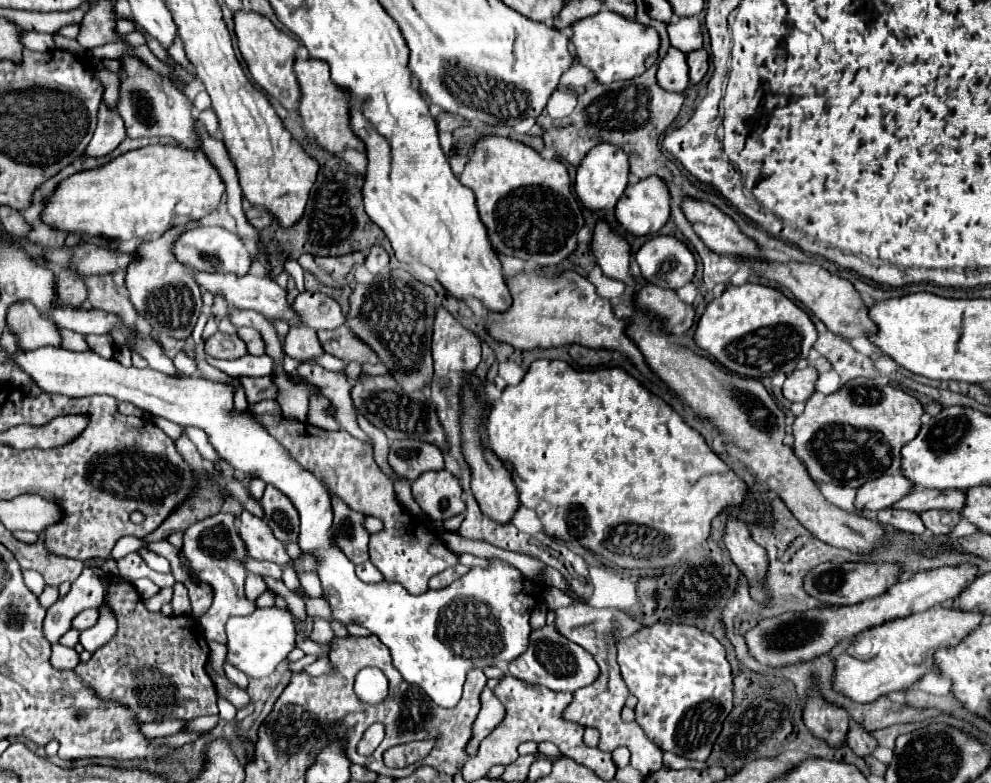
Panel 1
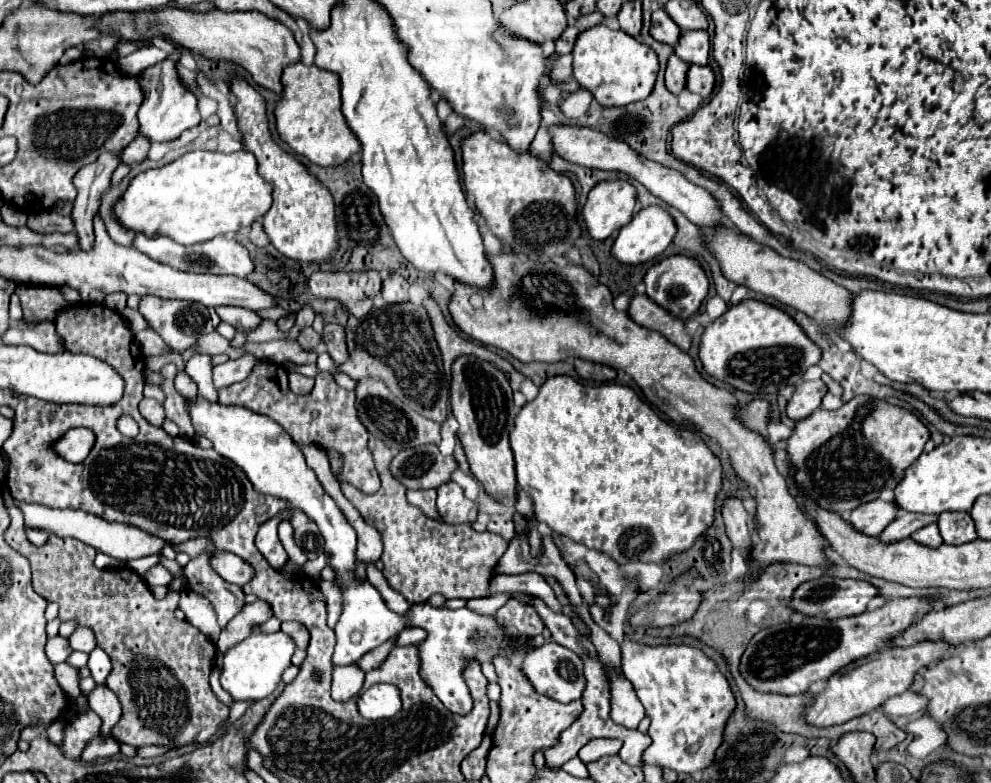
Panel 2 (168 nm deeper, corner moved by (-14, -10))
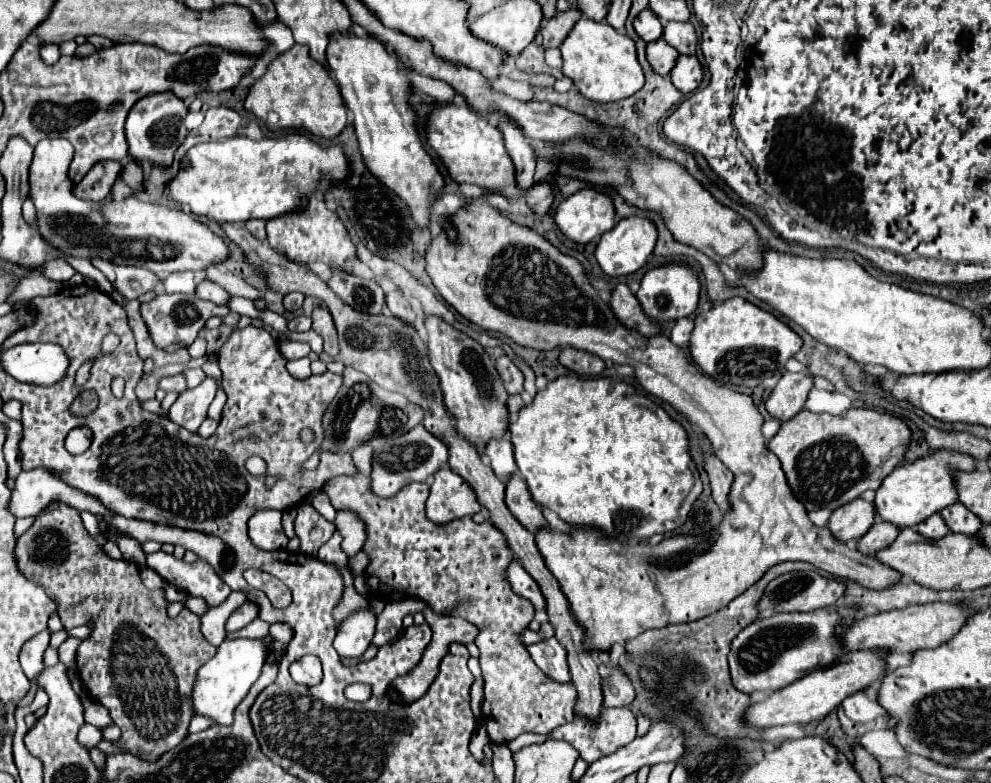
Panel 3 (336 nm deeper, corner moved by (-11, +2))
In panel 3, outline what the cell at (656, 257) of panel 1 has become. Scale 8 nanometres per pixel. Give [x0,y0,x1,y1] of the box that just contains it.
[637,262,701,322]

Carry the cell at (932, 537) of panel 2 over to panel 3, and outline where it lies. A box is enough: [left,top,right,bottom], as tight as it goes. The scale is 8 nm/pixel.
[915,514,949,540]

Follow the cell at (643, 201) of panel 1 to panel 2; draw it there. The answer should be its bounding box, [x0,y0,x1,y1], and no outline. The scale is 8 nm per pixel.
[612,206,676,266]

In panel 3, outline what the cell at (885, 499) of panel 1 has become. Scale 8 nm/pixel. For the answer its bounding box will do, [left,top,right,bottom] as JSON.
[829,498,877,542]

